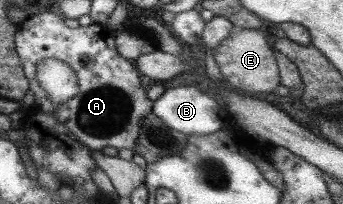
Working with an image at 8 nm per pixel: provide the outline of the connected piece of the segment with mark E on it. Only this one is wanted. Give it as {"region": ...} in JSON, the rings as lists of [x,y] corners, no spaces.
{"region":[[[234,28],[220,44],[208,50],[212,50],[211,55],[224,80],[232,88],[238,88],[239,93],[250,96],[252,92],[274,92],[280,85],[274,52],[268,47],[265,37],[258,29]]]}

